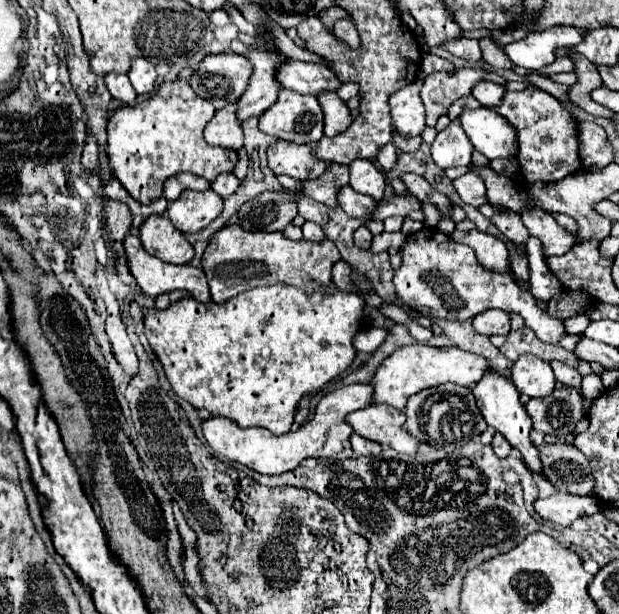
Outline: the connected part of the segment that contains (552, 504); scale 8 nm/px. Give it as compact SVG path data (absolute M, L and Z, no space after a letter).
M556 492L548 498L538 498L534 502L534 508L546 522L570 526L576 518L600 512L602 504L596 496L574 496L566 492Z

